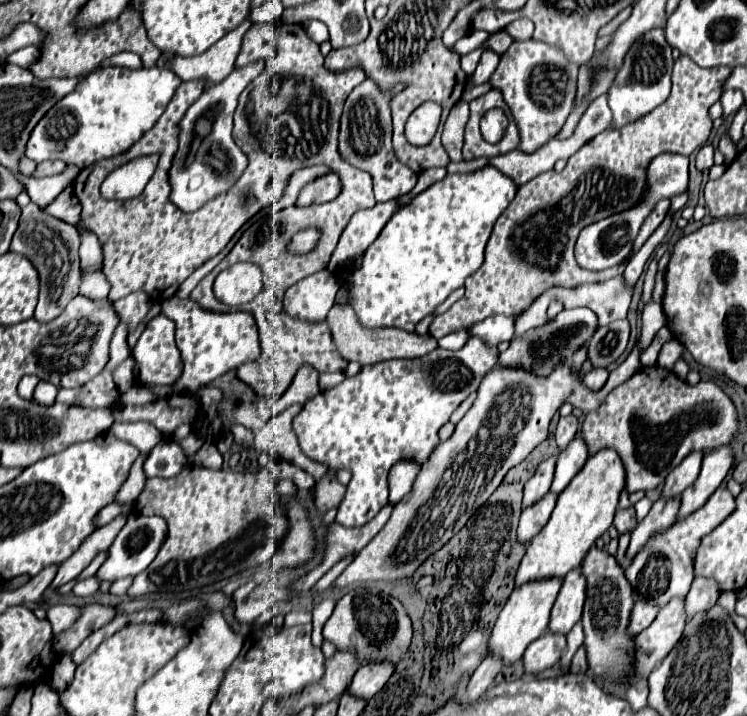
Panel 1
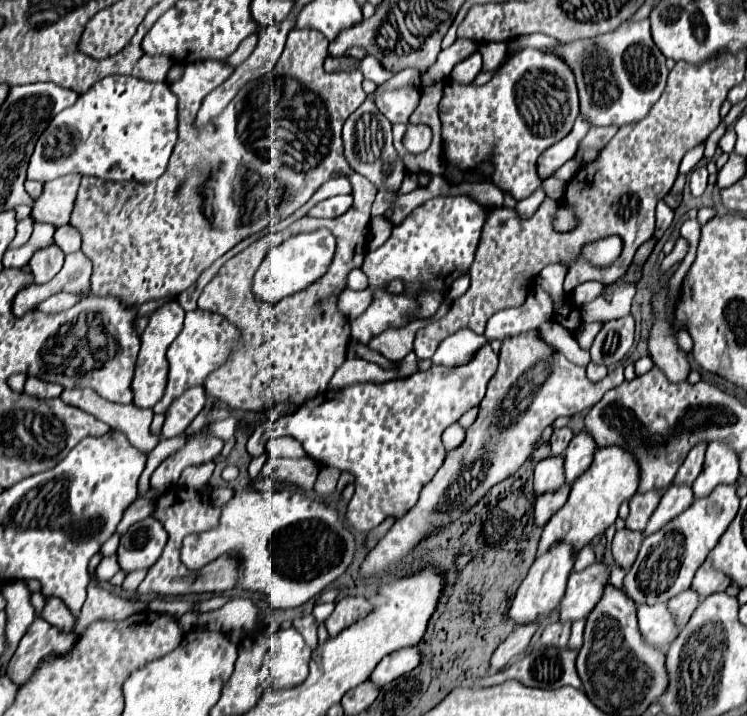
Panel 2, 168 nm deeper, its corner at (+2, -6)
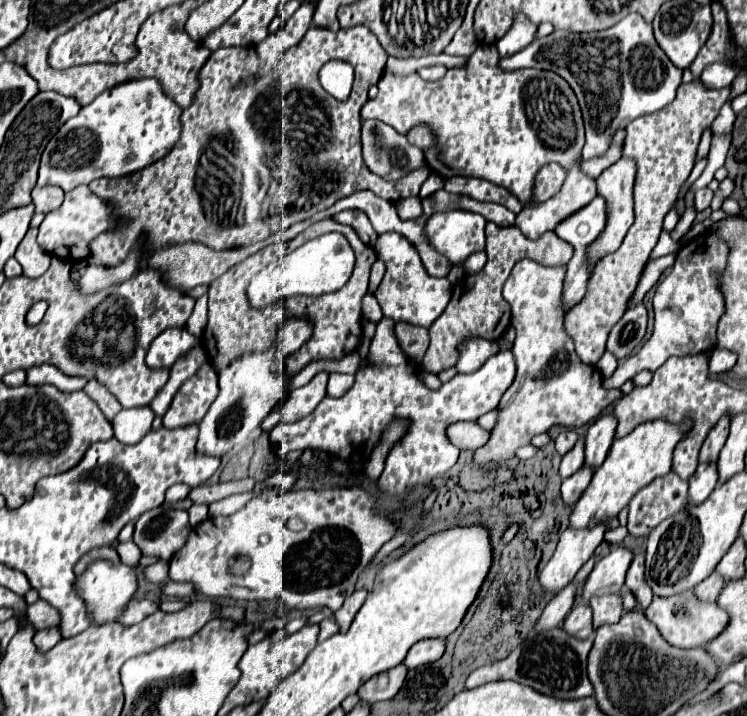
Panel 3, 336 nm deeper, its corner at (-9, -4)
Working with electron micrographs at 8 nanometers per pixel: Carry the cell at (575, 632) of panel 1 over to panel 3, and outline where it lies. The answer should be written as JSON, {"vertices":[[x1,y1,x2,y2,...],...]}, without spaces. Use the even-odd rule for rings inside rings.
{"vertices":[[622,593,592,597,590,607,594,611,594,627,600,627,604,623,618,623,622,617]]}

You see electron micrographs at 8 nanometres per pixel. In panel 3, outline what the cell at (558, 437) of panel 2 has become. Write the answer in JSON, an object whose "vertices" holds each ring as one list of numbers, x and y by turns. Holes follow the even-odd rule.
{"vertices":[[566,429,566,431,562,431,562,433,556,437,556,441,554,441,556,451,558,451,560,455,566,455,566,453,574,447,576,439,578,439,578,435,576,435,574,429]]}

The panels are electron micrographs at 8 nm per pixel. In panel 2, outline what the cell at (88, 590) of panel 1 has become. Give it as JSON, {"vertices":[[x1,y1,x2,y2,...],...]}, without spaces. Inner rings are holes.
{"vertices":[[113,555,113,557,105,557,105,559,97,565,97,569,95,569,95,577,97,577,99,583,105,583,105,581,109,581,117,571,119,571,119,569,117,569,117,557,115,557,115,555]]}

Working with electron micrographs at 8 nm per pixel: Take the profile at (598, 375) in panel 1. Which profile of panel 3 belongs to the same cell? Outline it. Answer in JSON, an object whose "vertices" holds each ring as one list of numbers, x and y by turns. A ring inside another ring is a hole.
{"vertices":[[606,351,596,363,596,369,602,373,602,377,610,377,616,371,616,367,618,367,618,359,610,351]]}

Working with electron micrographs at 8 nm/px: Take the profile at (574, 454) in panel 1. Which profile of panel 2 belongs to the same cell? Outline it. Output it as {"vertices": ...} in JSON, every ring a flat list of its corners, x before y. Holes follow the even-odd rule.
{"vertices":[[585,431,577,433,571,439,571,443,563,455,563,459,565,459,565,483,567,485,571,485,579,475,583,475,589,469,589,465,593,461,593,453,595,453,593,439]]}

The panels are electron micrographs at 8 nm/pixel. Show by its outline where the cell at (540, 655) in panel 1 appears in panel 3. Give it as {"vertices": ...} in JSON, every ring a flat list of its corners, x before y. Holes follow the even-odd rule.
{"vertices":[[576,605,568,617,564,619,564,631,568,631,570,635,578,637,578,639,586,639,594,627,592,627,592,609,588,605]]}

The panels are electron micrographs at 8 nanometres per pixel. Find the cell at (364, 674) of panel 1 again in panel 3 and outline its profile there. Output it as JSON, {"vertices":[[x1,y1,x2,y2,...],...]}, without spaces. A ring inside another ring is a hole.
{"vertices":[[424,639,408,651,404,665,408,665,408,669,416,669,420,665,434,663,444,655,444,651,446,651,446,639]]}

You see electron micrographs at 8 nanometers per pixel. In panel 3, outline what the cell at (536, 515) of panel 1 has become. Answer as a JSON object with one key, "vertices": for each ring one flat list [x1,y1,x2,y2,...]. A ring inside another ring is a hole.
{"vertices":[[584,465,572,477,568,477,568,479,562,481,562,499,564,499,566,505,574,505,580,499,580,495,590,485,592,475,594,475,594,469,588,467,588,465]]}

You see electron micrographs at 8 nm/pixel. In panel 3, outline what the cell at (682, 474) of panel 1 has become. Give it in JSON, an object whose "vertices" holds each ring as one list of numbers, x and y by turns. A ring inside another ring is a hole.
{"vertices":[[722,415,720,423,716,423,710,429,710,433,700,449,700,463,712,463,718,459,718,453,728,437,728,427,730,427,730,415]]}

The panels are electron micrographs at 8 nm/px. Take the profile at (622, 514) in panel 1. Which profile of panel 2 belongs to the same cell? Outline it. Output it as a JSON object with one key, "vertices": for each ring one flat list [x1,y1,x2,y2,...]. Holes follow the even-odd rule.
{"vertices":[[625,527,625,529,619,529,615,533,613,543,611,543,613,557,615,557,617,565,621,565,625,571,629,569,629,565,633,565,641,541,643,541,643,533,641,531,629,531]]}

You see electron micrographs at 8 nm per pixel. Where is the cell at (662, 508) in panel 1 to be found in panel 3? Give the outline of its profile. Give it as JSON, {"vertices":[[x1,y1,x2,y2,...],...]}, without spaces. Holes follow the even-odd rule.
{"vertices":[[700,463,696,473,690,477,690,505,698,505,708,499,718,483,716,463]]}

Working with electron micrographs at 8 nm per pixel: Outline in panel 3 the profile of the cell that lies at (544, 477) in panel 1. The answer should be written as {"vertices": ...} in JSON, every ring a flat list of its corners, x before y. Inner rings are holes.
{"vertices":[[580,437,580,439,576,441,576,445,562,457,560,477,566,479,566,477,574,475,582,465,584,465,584,437]]}

